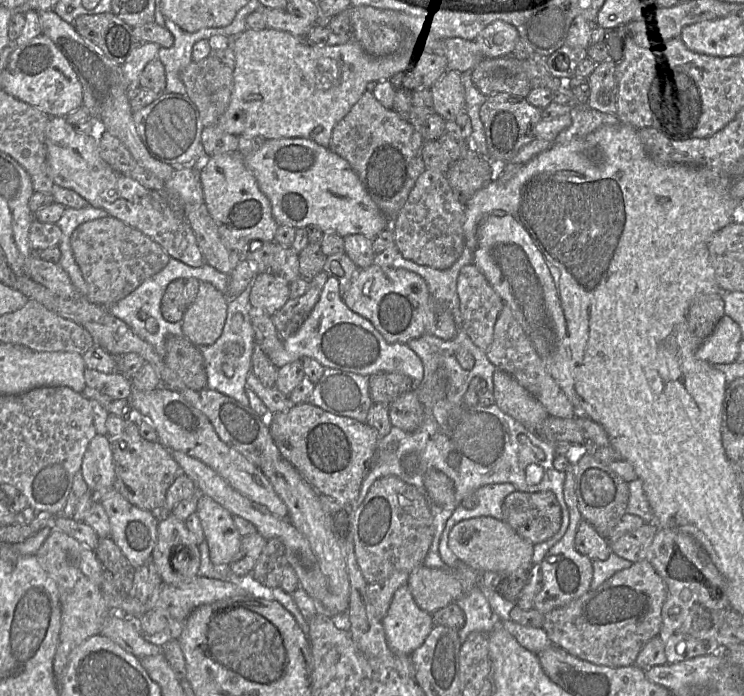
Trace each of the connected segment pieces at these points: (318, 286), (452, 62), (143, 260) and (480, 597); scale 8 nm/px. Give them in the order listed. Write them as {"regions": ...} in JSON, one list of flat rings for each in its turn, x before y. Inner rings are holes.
{"regions":[[[325,271,318,273,309,283,305,294,290,298,279,309,272,320,282,341,295,334,318,303,322,289,328,279]],[[445,38,442,44,442,55,448,62,449,70,461,74,470,73,485,59,474,41,462,38]],[[111,215,87,221,71,234,74,259,87,284,87,299,101,306,128,296,145,280,160,272,171,257,141,231]],[[479,586,471,589,455,602,465,614,465,625,458,631,460,642,474,631,490,635,499,625,500,618,493,612]]]}

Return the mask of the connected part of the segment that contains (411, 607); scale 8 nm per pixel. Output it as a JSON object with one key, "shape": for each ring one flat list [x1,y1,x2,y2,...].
{"shape":[[408,584,395,592,382,622,388,646,406,656,423,645,435,626,432,614,418,606]]}

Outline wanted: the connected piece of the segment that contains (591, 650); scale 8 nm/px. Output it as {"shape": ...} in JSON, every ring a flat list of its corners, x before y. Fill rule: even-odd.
{"shape":[[647,560,615,573,595,589,544,615,542,629,553,644,590,663,623,667,635,664,642,648,662,628,668,586]]}

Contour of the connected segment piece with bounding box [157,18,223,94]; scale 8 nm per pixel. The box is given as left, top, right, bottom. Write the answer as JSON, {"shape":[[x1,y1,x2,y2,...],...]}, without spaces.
{"shape":[[165,18,164,27,174,37,173,45,169,48,160,47,157,55,165,67,165,92,186,94,186,87,180,78,180,73,193,61,192,48,194,44,201,39,208,40,217,34,217,29,223,29,223,27,203,28,195,33,189,33,169,18]]}

